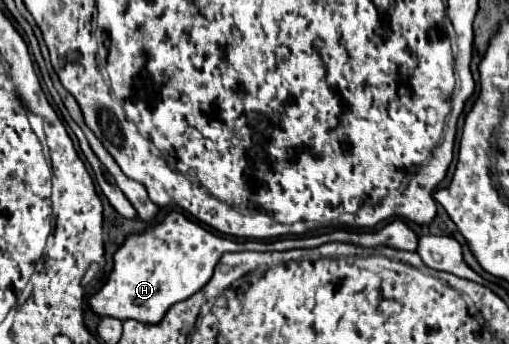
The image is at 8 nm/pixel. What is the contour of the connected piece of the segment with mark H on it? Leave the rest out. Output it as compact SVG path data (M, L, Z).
M169 212L163 222L157 226L149 226L143 234L133 234L125 240L125 244L113 256L113 270L107 278L107 284L89 298L89 306L99 316L113 316L119 320L141 320L149 324L157 324L163 320L165 312L181 300L187 300L195 292L199 292L213 276L213 268L225 252L241 252L241 250L291 250L291 248L315 248L325 242L349 242L357 246L389 246L395 250L417 250L417 234L403 222L393 220L381 230L375 232L349 232L349 230L335 230L321 236L301 236L283 238L275 242L261 242L261 240L245 240L235 242L225 236L217 236L211 230L203 228L199 222L189 220L183 212Z

